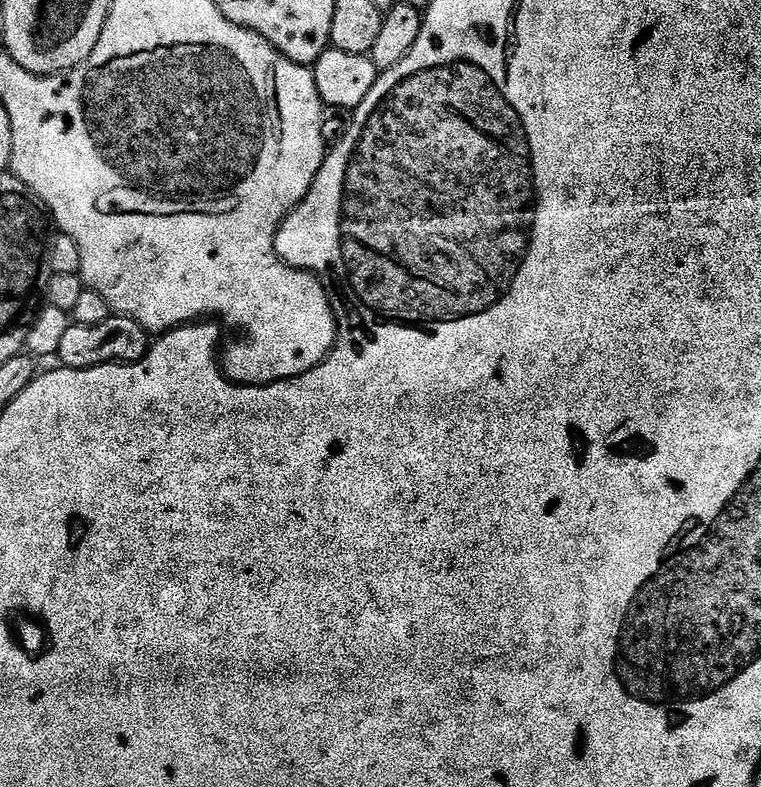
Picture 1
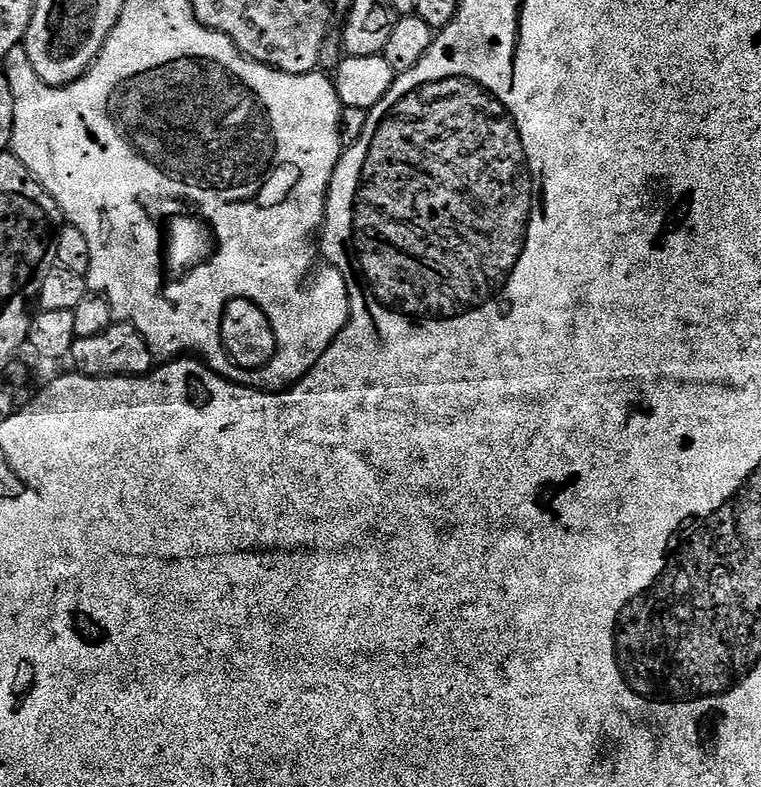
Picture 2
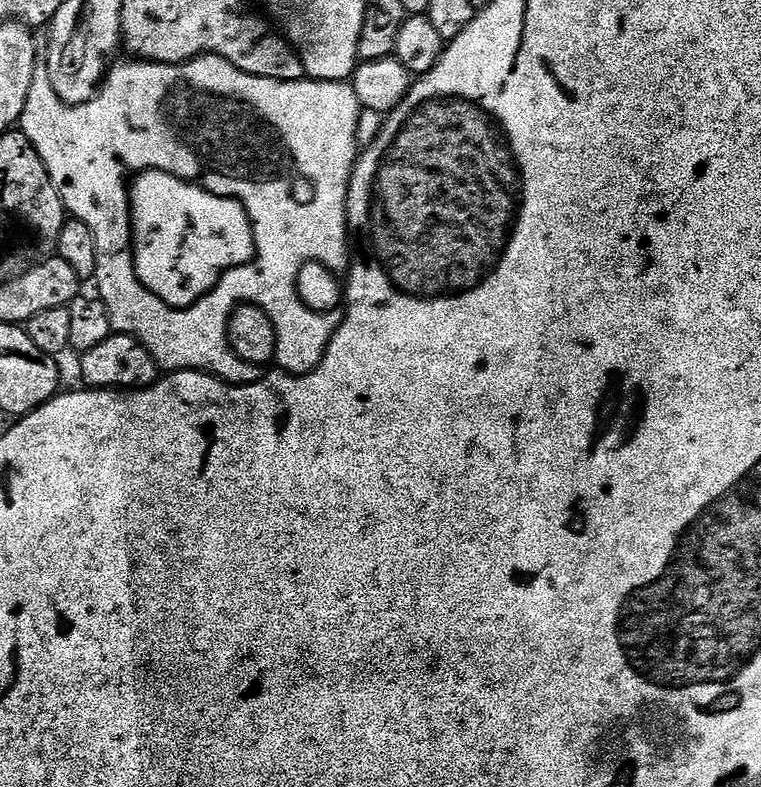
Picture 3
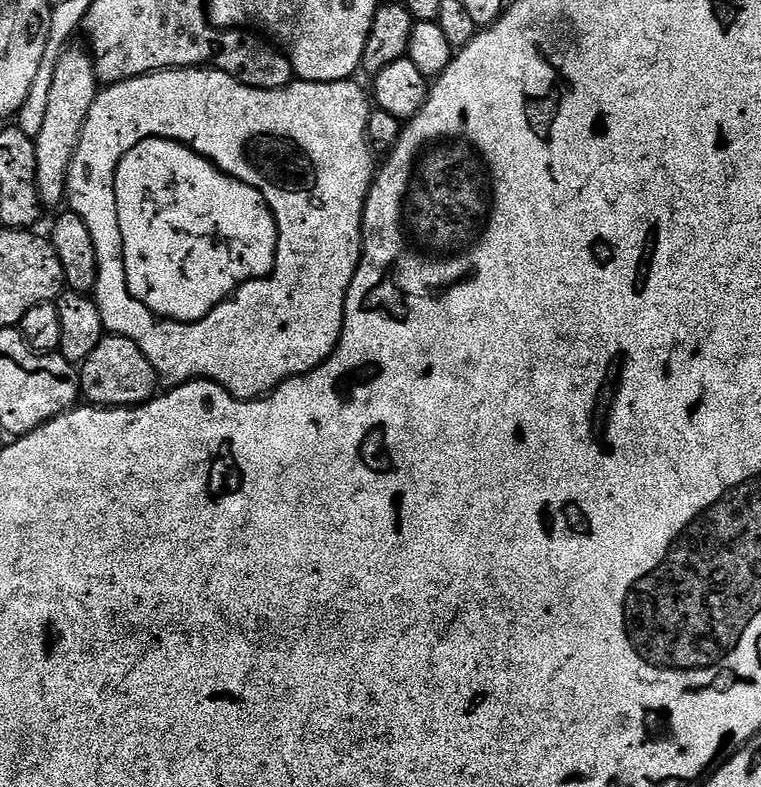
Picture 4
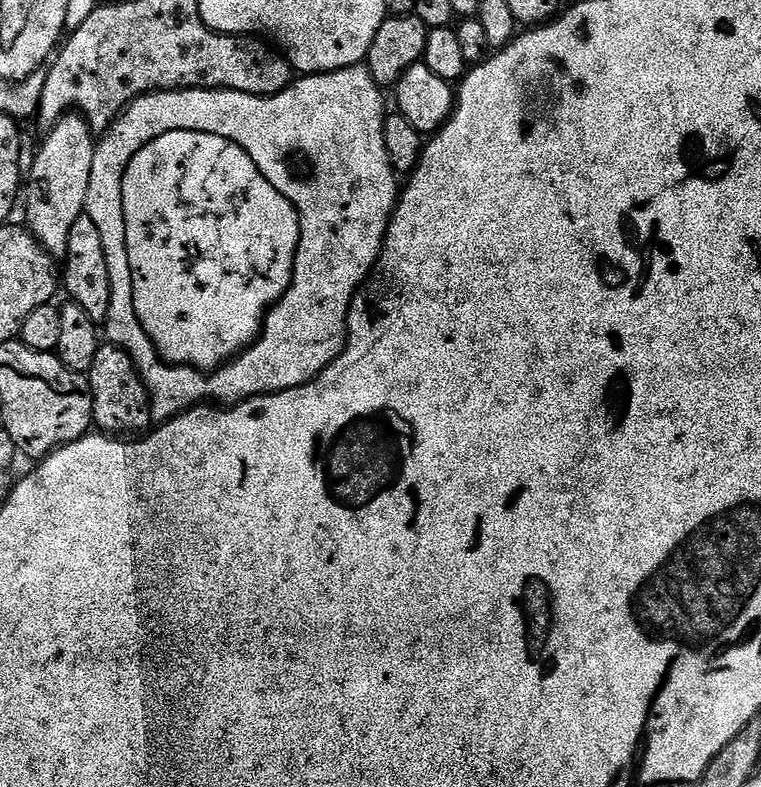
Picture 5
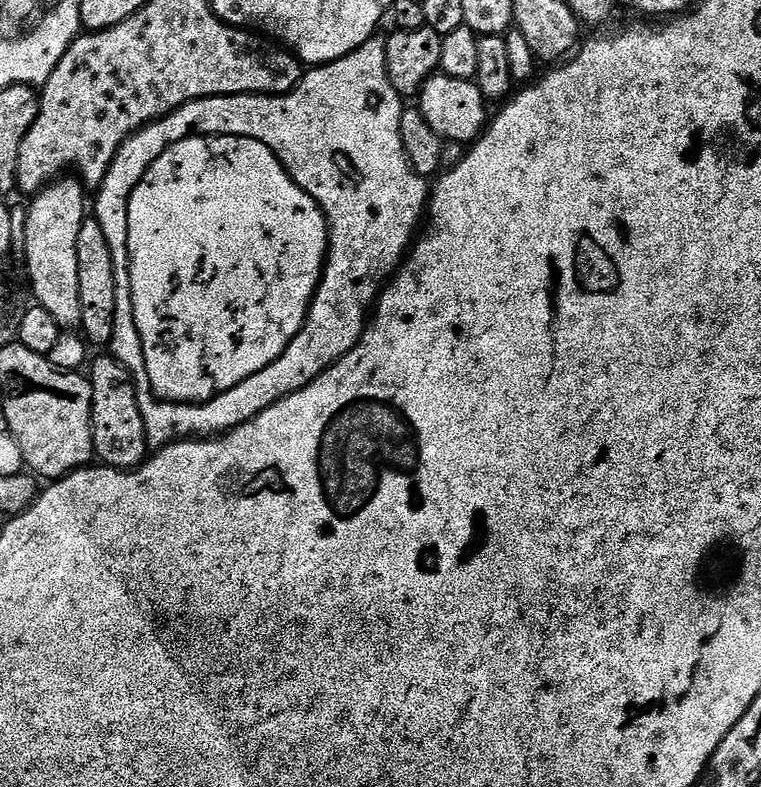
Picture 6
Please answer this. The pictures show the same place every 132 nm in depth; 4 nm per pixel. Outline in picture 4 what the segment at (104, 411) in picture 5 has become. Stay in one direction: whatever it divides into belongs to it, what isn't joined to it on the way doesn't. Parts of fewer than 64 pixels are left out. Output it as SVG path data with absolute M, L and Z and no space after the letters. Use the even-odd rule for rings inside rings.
M105 334L94 354L79 365L78 375L83 399L89 405L102 408L138 408L157 396L159 388L156 387L162 384L154 366L150 366L150 358L130 338L111 334Z

